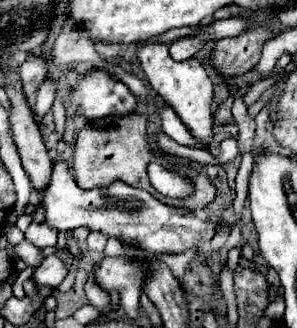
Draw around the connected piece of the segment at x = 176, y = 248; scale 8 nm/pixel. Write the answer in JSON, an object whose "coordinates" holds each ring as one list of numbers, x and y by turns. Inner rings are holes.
{"coordinates":[[57,162,53,166,51,180,41,194,43,194,43,200,39,202,39,208,43,208,45,212,45,224,49,224,51,228,57,228,57,232,71,232,79,226,85,226,91,232,101,232,107,238,117,238,127,246,137,246,139,252,145,256,183,254,187,250,199,250,199,244,211,242,211,238,223,226,219,218,201,220,191,210,165,206,163,202,153,198,149,192,127,186,125,182,119,182,119,180,115,180,105,188,81,190,63,162],[131,198,141,202,137,212,121,210,111,202,111,200,131,200]]}

